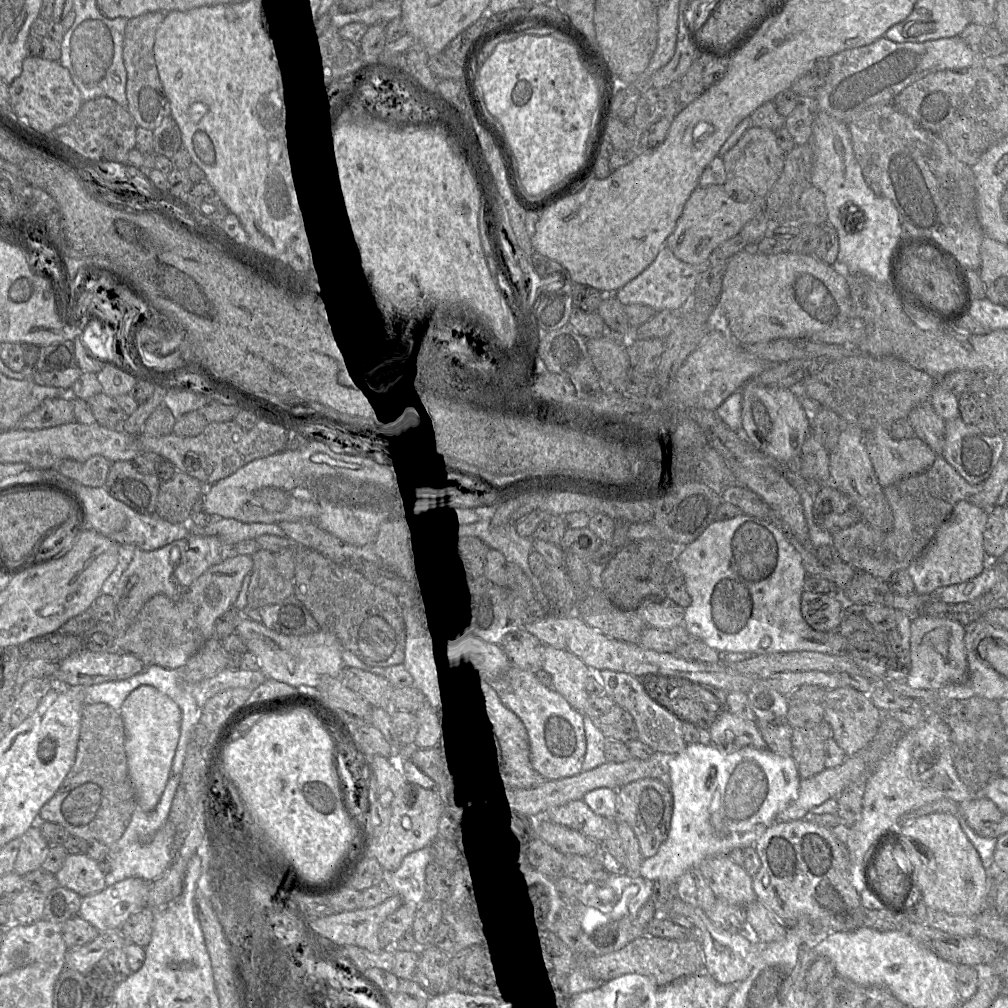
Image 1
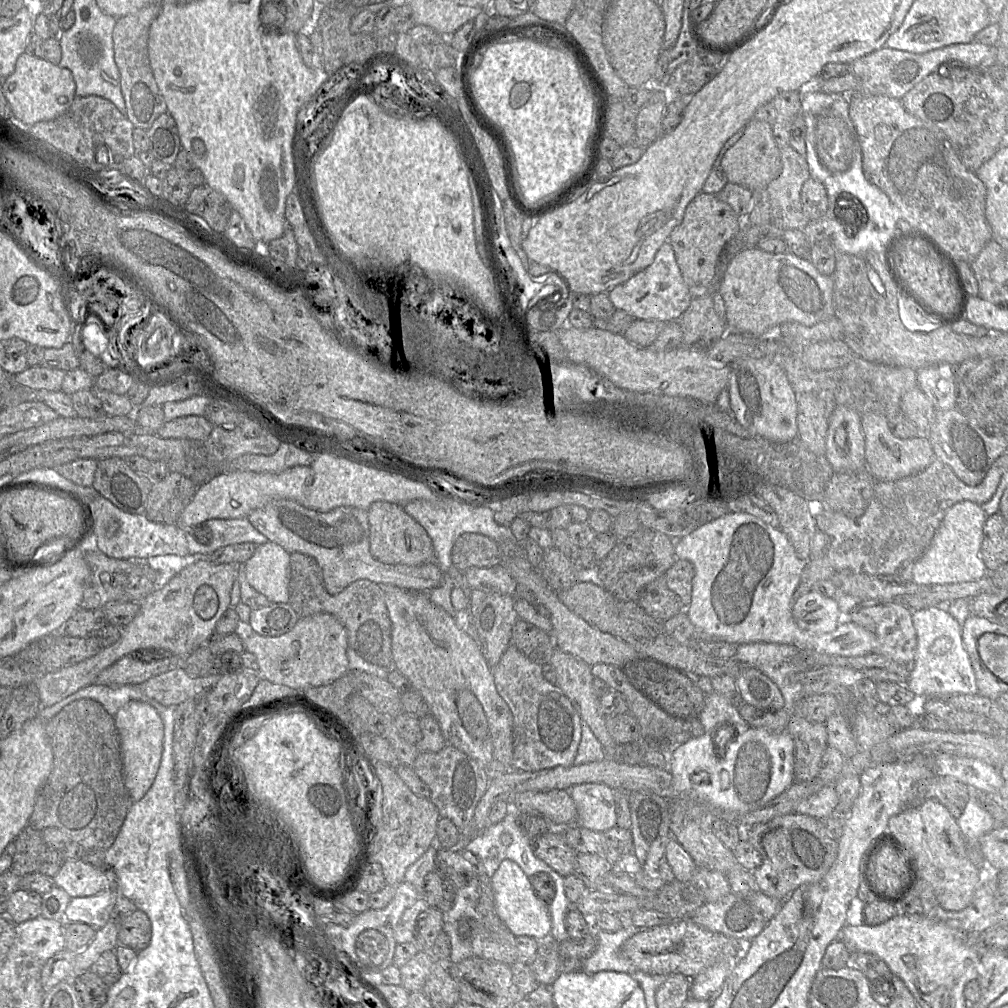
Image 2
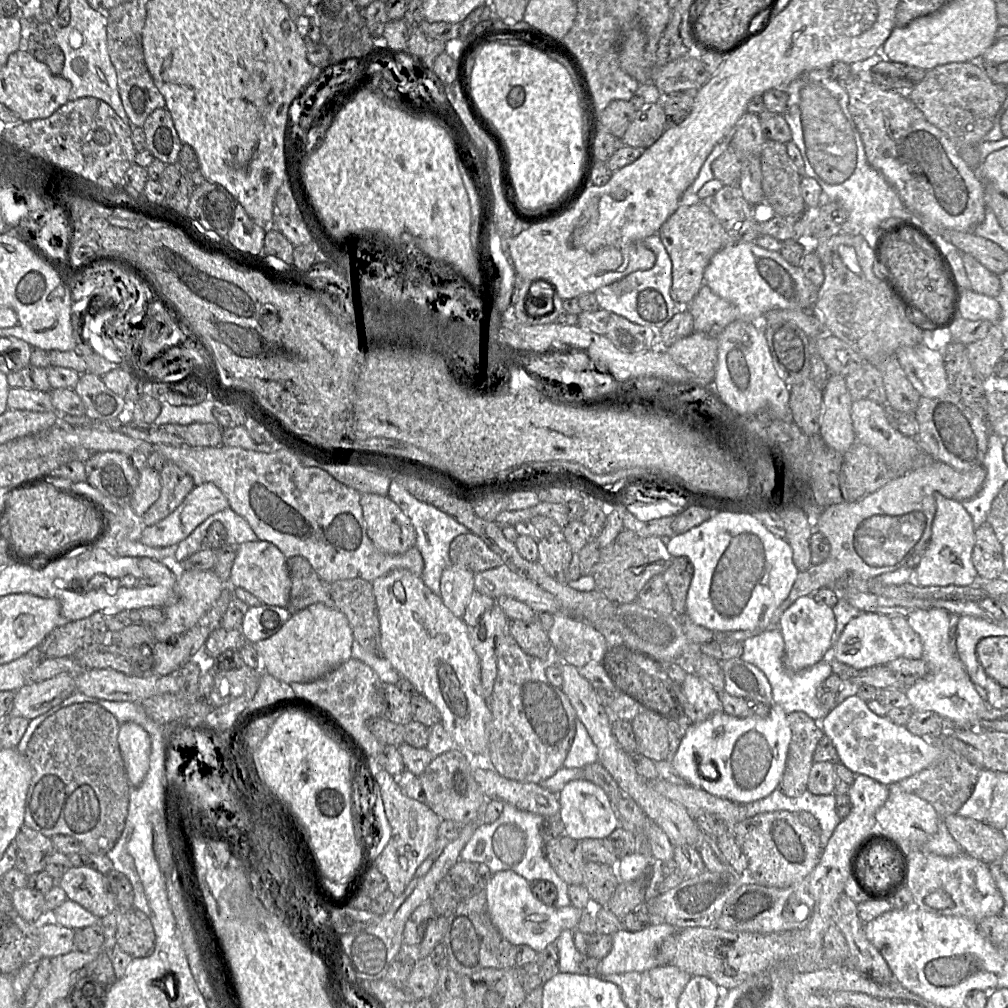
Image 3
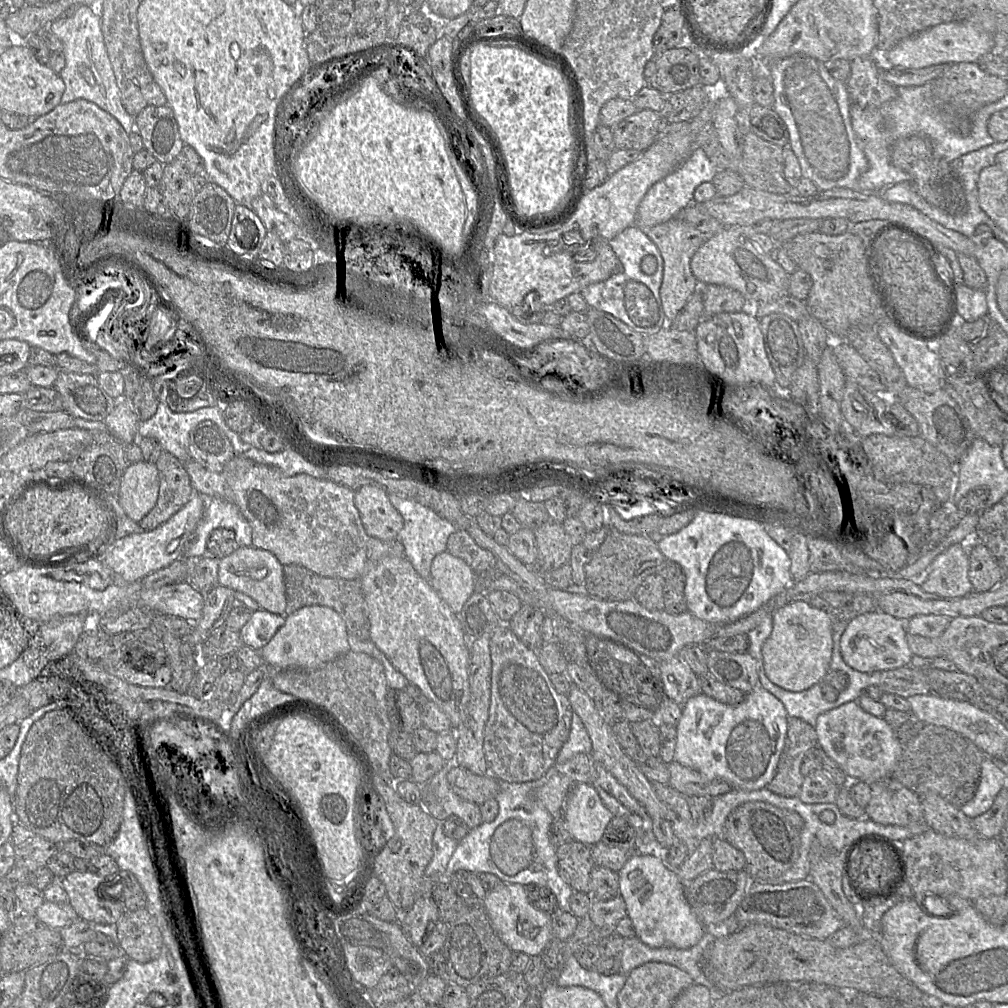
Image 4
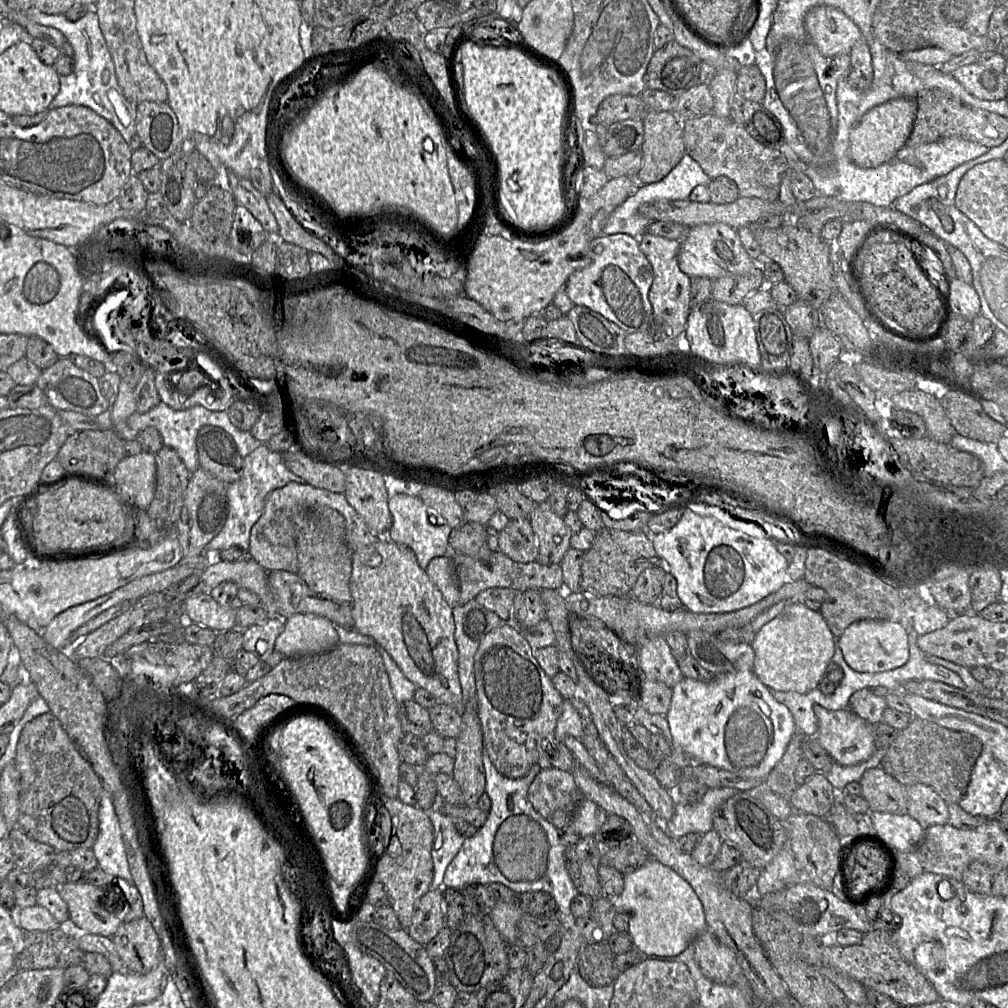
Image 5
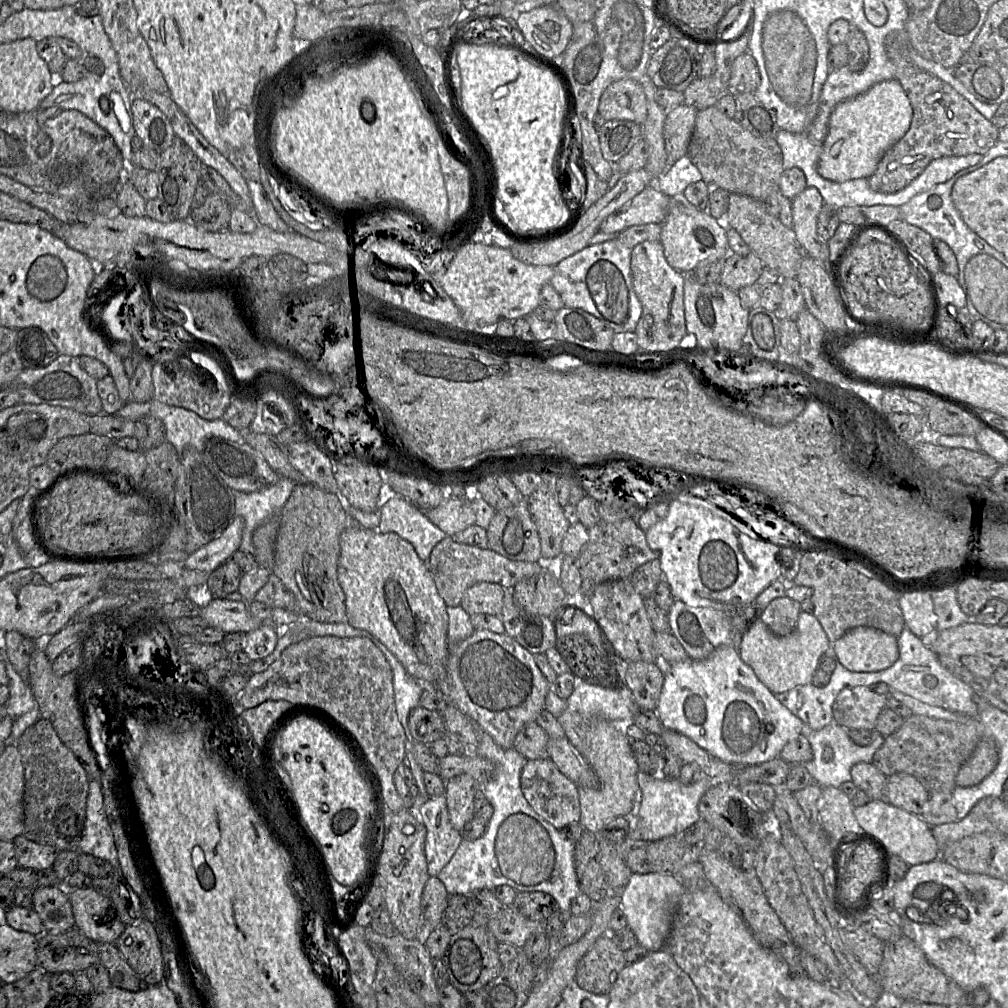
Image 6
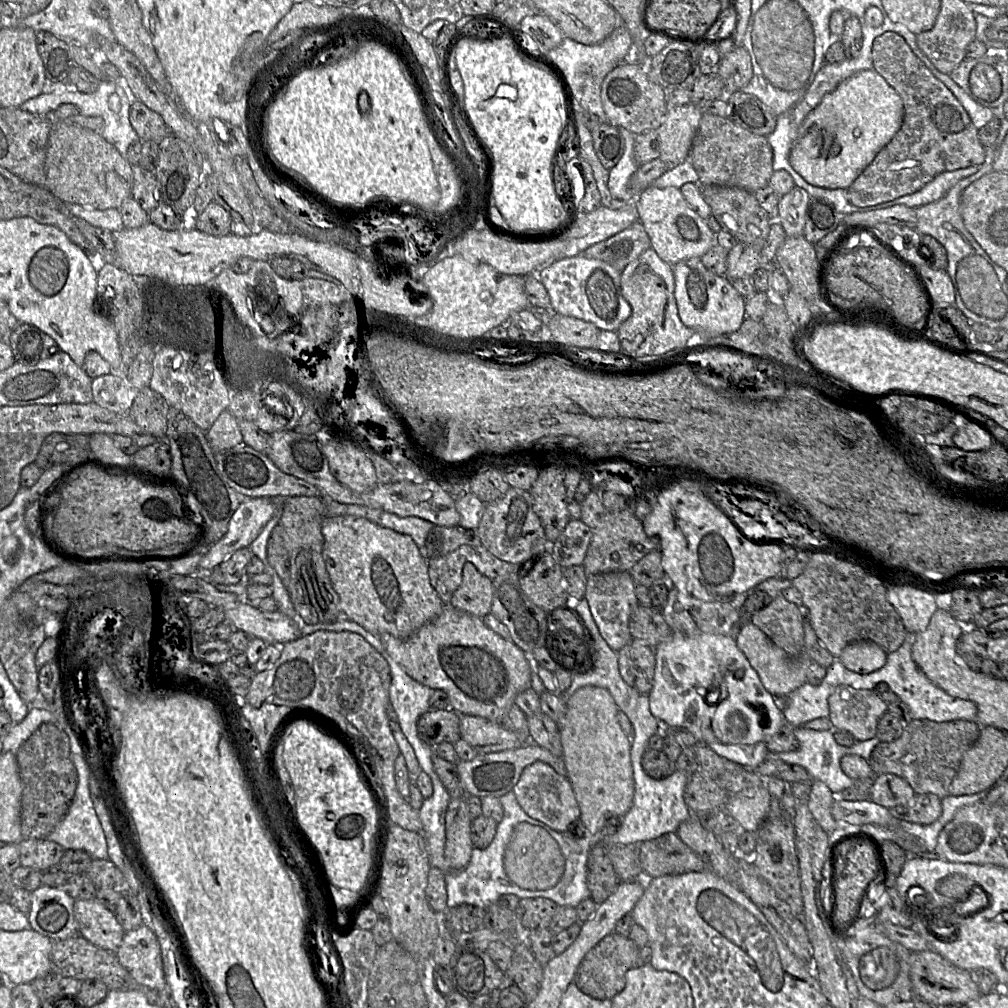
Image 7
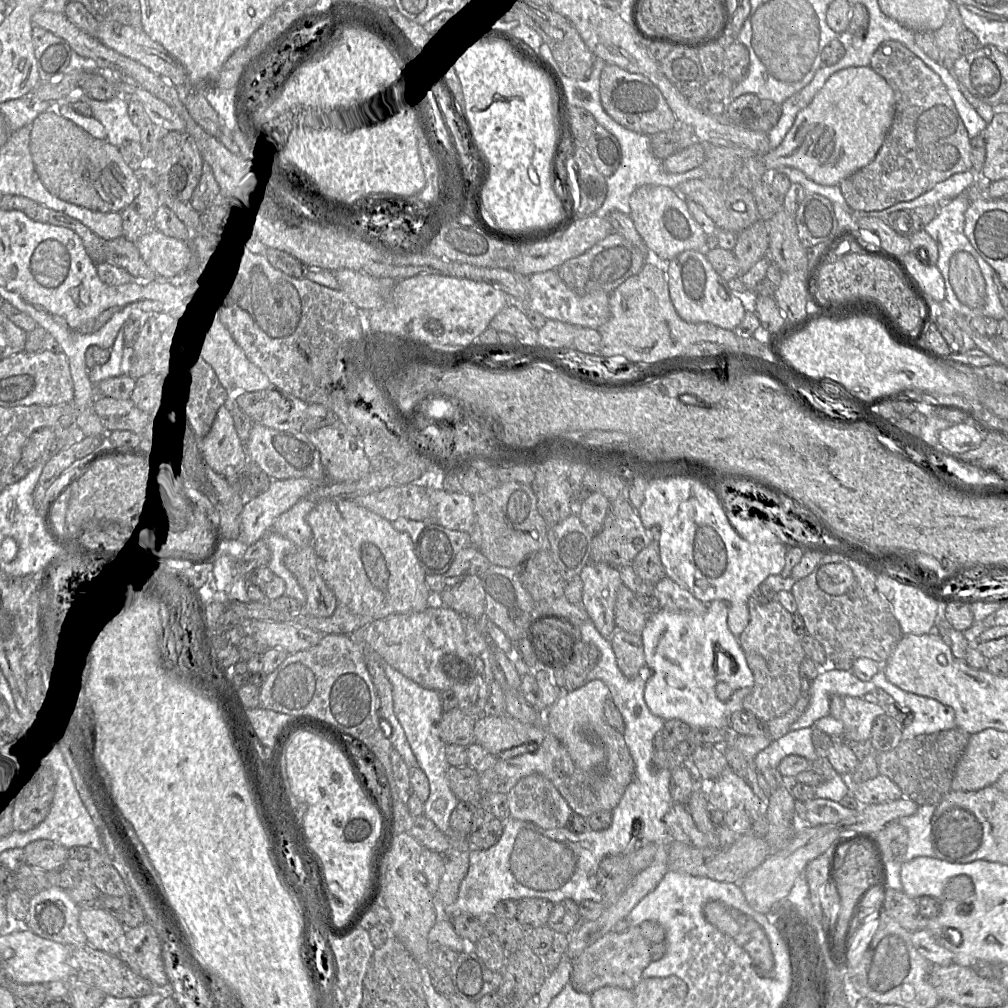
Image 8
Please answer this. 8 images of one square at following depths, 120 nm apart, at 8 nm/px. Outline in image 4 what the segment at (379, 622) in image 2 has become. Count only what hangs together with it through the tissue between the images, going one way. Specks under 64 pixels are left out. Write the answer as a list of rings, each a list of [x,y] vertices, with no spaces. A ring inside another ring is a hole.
[[[298,564],[283,565],[283,573],[286,590],[285,615],[309,605],[327,606],[343,618],[348,633],[360,640],[370,639],[367,607],[359,579],[324,577]]]

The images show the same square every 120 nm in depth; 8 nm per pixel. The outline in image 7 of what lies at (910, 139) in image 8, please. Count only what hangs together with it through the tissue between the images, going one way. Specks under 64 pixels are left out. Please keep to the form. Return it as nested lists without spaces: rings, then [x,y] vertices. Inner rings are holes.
[[[892,31],[877,36],[872,44],[873,69],[901,97],[904,117],[900,129],[890,142],[883,147],[873,161],[861,172],[847,189],[847,198],[857,207],[868,207],[889,202],[912,194],[946,171],[954,171],[974,165],[982,165],[986,159],[986,149],[978,138],[978,129],[969,114],[954,94],[915,55],[905,39]]]

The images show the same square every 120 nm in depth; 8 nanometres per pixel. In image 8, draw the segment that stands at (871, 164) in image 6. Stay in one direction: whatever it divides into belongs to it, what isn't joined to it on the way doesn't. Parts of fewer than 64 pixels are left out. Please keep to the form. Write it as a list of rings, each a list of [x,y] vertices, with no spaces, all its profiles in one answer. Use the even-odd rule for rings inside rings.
[[[870,66],[841,69],[827,79],[813,100],[797,114],[781,144],[763,156],[764,165],[768,171],[775,171],[781,166],[793,167],[818,184],[839,185],[874,160],[892,125],[894,114],[894,93],[883,77]]]

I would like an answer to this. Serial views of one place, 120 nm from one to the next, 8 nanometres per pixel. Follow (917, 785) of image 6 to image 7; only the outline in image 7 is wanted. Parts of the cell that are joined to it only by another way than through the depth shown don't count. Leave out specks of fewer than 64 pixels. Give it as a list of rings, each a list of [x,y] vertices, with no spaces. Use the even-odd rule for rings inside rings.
[[[881,774],[874,777],[870,790],[870,800],[888,809],[909,805],[916,793],[910,784],[894,774]]]

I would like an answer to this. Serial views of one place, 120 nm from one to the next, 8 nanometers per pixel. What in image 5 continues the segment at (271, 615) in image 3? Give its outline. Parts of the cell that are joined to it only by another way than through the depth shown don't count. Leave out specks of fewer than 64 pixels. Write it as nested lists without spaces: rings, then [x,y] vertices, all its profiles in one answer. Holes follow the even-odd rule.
[[[268,617],[265,621],[243,630],[242,649],[264,661],[275,649],[274,644],[284,627],[281,617]]]

